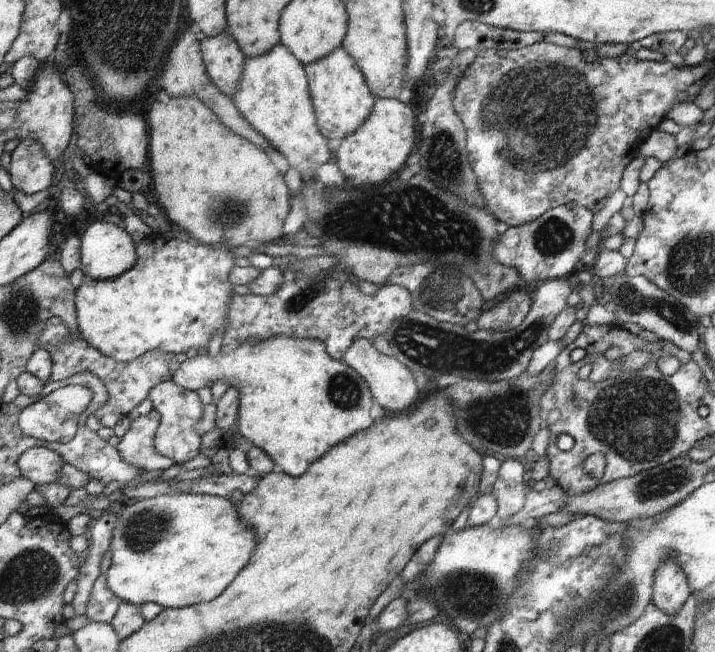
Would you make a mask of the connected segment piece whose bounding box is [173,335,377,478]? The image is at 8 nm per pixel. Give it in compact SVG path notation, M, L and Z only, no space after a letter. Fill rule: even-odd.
M274 336L270 340L246 340L242 342L240 348L236 348L234 352L226 354L226 352L221 352L218 356L212 356L209 353L206 355L198 354L194 359L187 359L181 367L175 372L173 377L180 386L184 388L189 388L193 391L202 390L202 388L208 388L212 385L212 382L217 380L225 380L229 382L230 387L238 388L240 390L240 402L241 412L240 412L240 430L241 434L249 438L256 446L262 447L272 458L283 468L283 472L289 473L292 476L300 478L304 476L313 466L317 463L322 456L326 456L330 452L331 448L337 447L339 444L345 443L346 440L352 438L352 436L360 434L365 430L370 430L377 423L372 416L372 408L376 404L376 399L374 393L372 392L370 383L362 376L361 372L352 368L350 364L345 361L336 360L329 352L328 346L324 340L318 340L318 338L299 338L294 336Z

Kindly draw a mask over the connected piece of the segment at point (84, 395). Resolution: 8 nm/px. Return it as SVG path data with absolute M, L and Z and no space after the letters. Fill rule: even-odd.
M67 385L62 387L22 411L22 428L30 436L40 440L63 443L74 440L79 431L80 419L92 406L94 397L94 391L88 386Z

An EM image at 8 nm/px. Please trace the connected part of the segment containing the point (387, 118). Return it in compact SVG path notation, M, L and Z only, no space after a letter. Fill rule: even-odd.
M377 97L370 120L352 136L345 138L337 150L336 160L347 180L354 186L376 186L400 174L407 167L406 162L416 148L418 140L418 120L408 103L399 99Z

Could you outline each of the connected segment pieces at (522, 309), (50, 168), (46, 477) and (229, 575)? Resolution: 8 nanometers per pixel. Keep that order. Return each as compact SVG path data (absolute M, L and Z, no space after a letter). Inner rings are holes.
M517 289L494 308L484 312L479 318L479 328L510 332L526 318L531 307L530 296L525 290Z
M40 140L21 142L13 153L11 176L15 188L26 194L38 194L52 186L56 174L55 159Z
M49 446L31 448L21 458L23 476L37 485L60 482L66 476L65 457Z
M172 493L151 499L125 503L119 511L120 520L114 532L113 561L106 572L110 588L123 601L144 606L158 603L165 608L184 608L222 596L240 572L250 564L254 552L261 547L258 528L241 514L232 498L214 494Z

